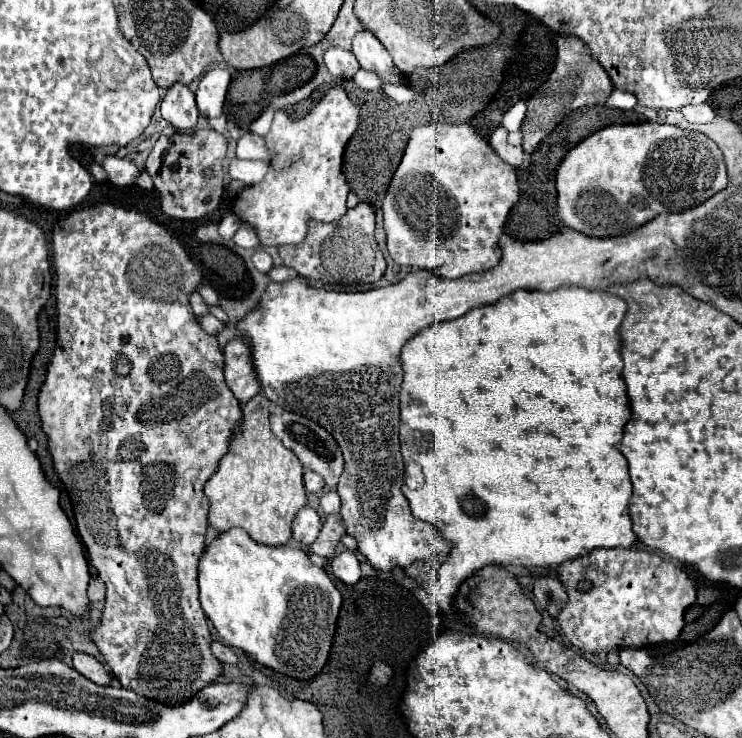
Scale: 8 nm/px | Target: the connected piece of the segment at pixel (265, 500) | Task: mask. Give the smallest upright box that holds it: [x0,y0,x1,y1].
[204,394,308,546]

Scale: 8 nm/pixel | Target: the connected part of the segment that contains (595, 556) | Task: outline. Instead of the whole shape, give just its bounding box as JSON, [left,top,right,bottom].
[558,548,696,654]

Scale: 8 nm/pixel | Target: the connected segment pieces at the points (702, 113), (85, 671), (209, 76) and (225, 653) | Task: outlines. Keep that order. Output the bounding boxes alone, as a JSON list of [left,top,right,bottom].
[[682,104,714,124],[74,652,112,686],[196,68,232,118],[210,642,236,664]]

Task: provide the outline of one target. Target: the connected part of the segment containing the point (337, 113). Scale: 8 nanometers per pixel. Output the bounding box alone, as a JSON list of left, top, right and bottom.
[234,86,360,246]

